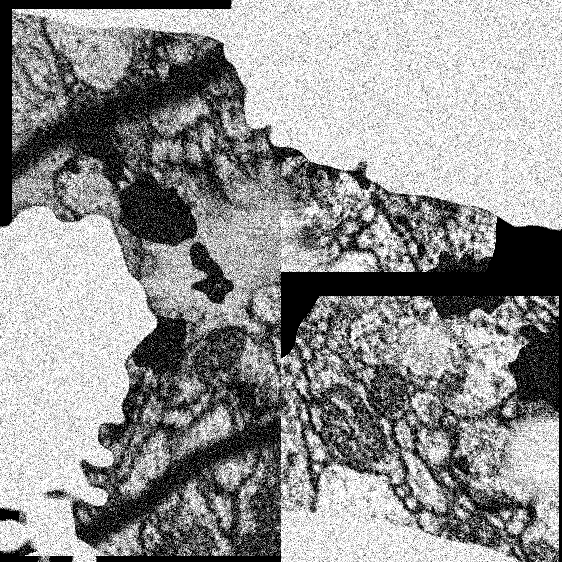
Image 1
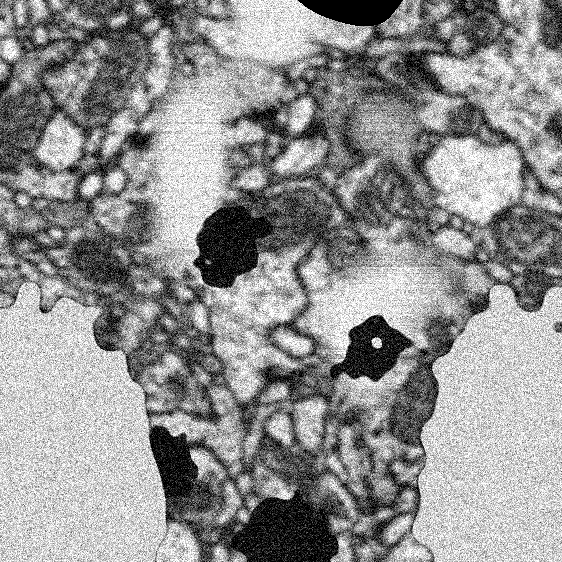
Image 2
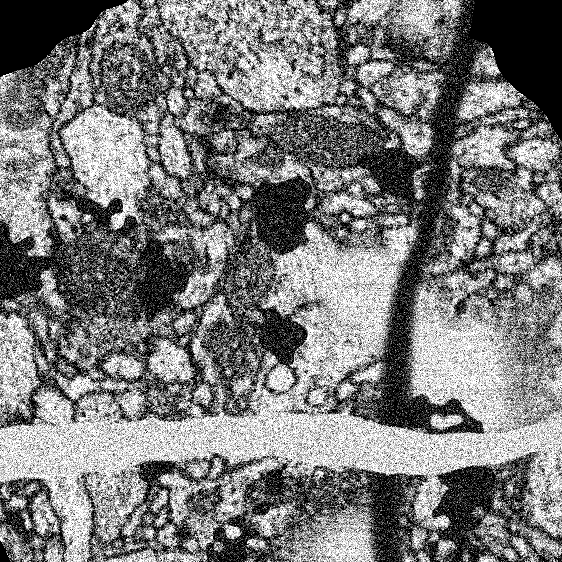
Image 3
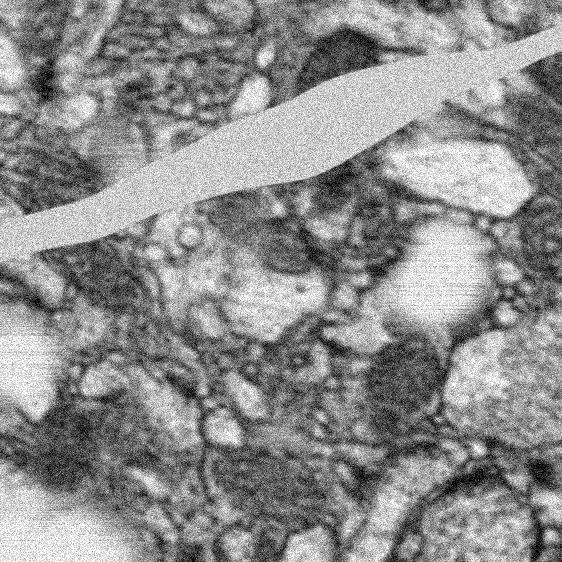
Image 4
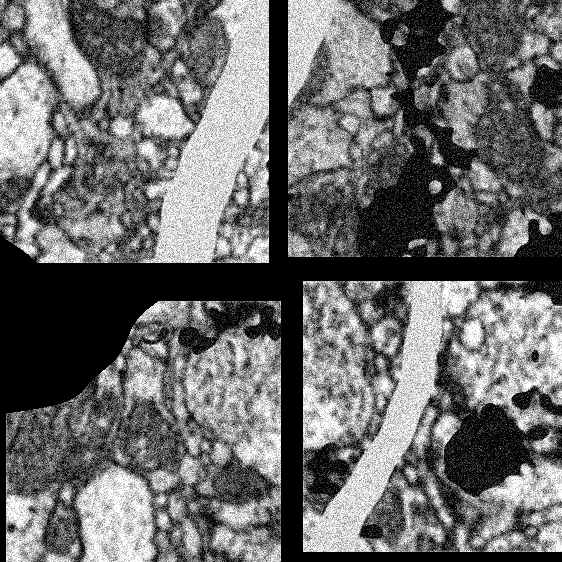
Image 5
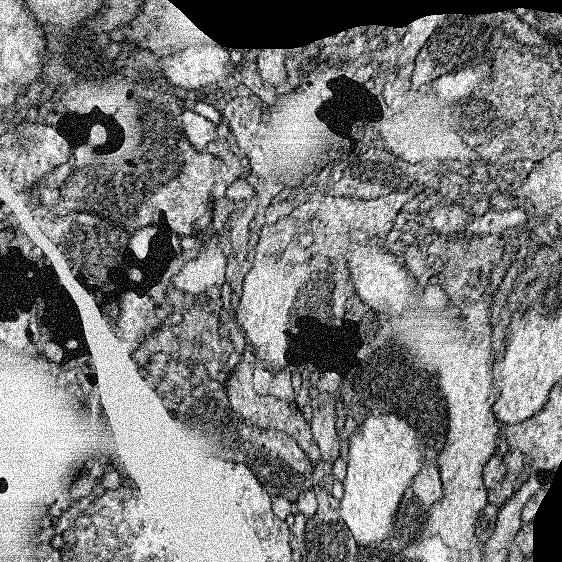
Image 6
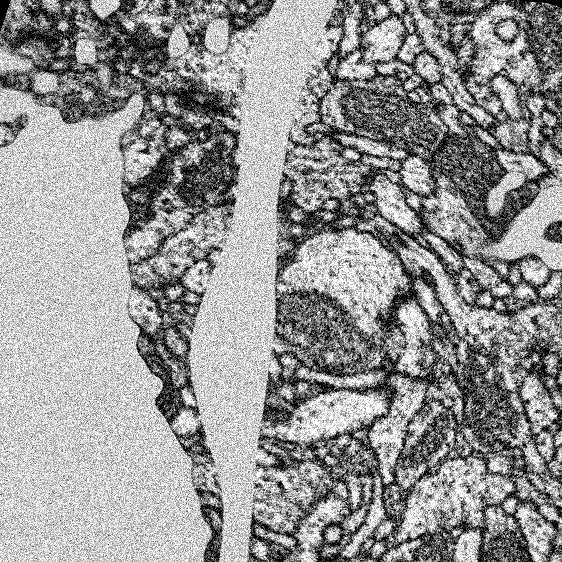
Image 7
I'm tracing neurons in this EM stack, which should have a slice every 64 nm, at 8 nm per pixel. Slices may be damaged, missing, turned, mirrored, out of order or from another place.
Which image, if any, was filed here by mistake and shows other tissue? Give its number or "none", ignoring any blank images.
none

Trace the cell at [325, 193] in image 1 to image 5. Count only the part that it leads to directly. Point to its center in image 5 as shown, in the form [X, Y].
[309, 204]

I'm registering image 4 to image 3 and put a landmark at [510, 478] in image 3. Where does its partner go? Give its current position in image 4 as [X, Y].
[37, 453]

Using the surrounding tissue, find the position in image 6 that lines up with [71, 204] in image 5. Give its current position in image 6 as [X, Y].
[511, 245]

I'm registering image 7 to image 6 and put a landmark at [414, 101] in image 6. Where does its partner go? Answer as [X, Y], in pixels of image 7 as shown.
[470, 503]

